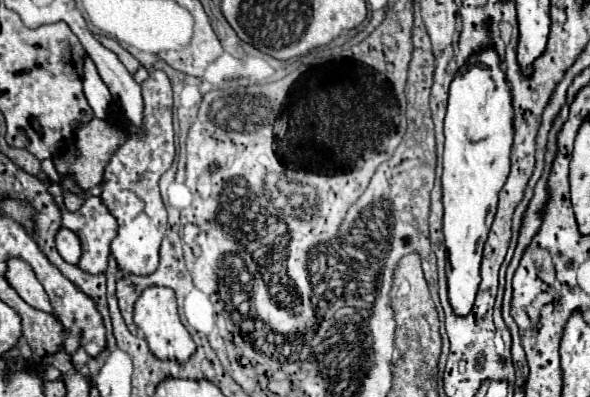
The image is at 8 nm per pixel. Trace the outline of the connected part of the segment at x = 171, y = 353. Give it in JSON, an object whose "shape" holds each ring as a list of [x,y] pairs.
{"shape":[[[150,287],[140,295],[140,299],[134,305],[134,323],[142,331],[152,355],[158,359],[170,359],[170,361],[184,365],[196,351],[196,345],[188,329],[182,325],[178,317],[174,291],[168,287]]]}

